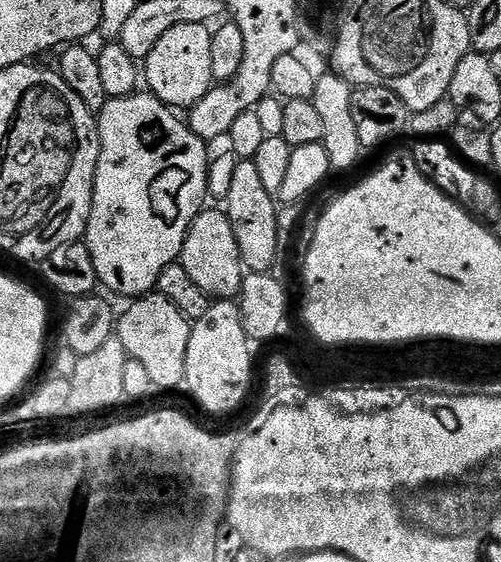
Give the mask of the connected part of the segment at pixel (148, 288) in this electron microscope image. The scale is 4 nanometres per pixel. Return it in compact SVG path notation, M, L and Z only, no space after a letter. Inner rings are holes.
M143 91L138 95L108 100L103 107L103 112L97 117L97 121L99 121L99 145L97 141L99 162L95 168L93 203L85 234L85 244L93 259L93 267L99 276L99 285L102 288L112 289L115 293L120 293L121 296L127 297L126 299L138 299L152 292L158 286L161 271L165 271L165 267L176 264L180 260L189 227L196 215L203 212L205 208L203 200L207 197L207 153L197 145L199 144L198 138L195 137L190 128L184 122L182 125L174 116L178 117L163 102L151 96L150 92Z

